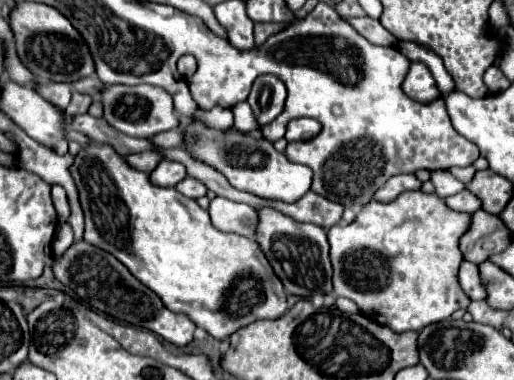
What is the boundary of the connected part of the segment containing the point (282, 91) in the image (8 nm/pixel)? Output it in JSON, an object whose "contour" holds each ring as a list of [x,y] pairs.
{"contour":[[[262,75],[254,81],[248,95],[248,103],[256,117],[258,127],[272,123],[278,117],[278,103],[286,101],[286,87],[282,81],[276,81],[274,75]]]}

